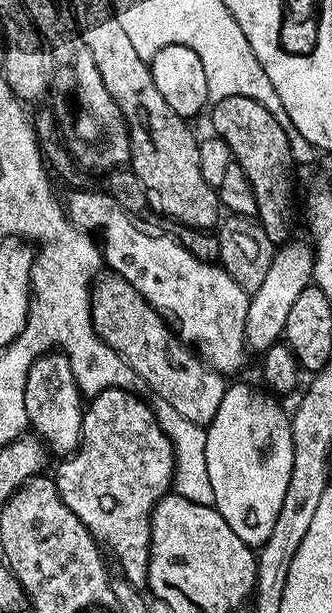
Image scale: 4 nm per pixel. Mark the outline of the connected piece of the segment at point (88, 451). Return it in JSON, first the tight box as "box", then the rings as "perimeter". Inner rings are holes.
{"box":[52,387,174,589],"perimeter":[[[113,387],[93,396],[85,404],[78,450],[59,462],[62,464],[52,471],[52,478],[64,505],[68,505],[68,509],[72,509],[72,513],[76,513],[76,517],[86,523],[95,543],[107,552],[110,550],[118,558],[117,570],[120,575],[142,589],[148,584],[154,508],[171,490],[174,481],[174,450],[164,429],[160,429],[153,406],[134,393],[125,387]]]}

